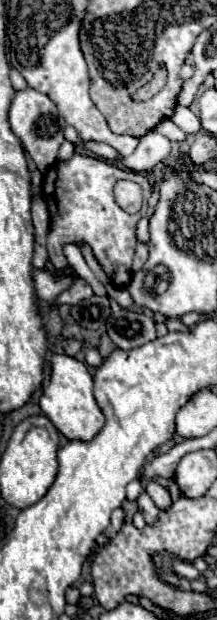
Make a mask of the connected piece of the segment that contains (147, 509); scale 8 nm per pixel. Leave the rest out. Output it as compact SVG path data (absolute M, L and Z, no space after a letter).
M141 492L141 496L137 498L137 504L139 504L139 510L141 514L145 516L145 522L149 526L155 526L155 518L159 518L159 508L155 506L155 502L149 498L147 492Z

